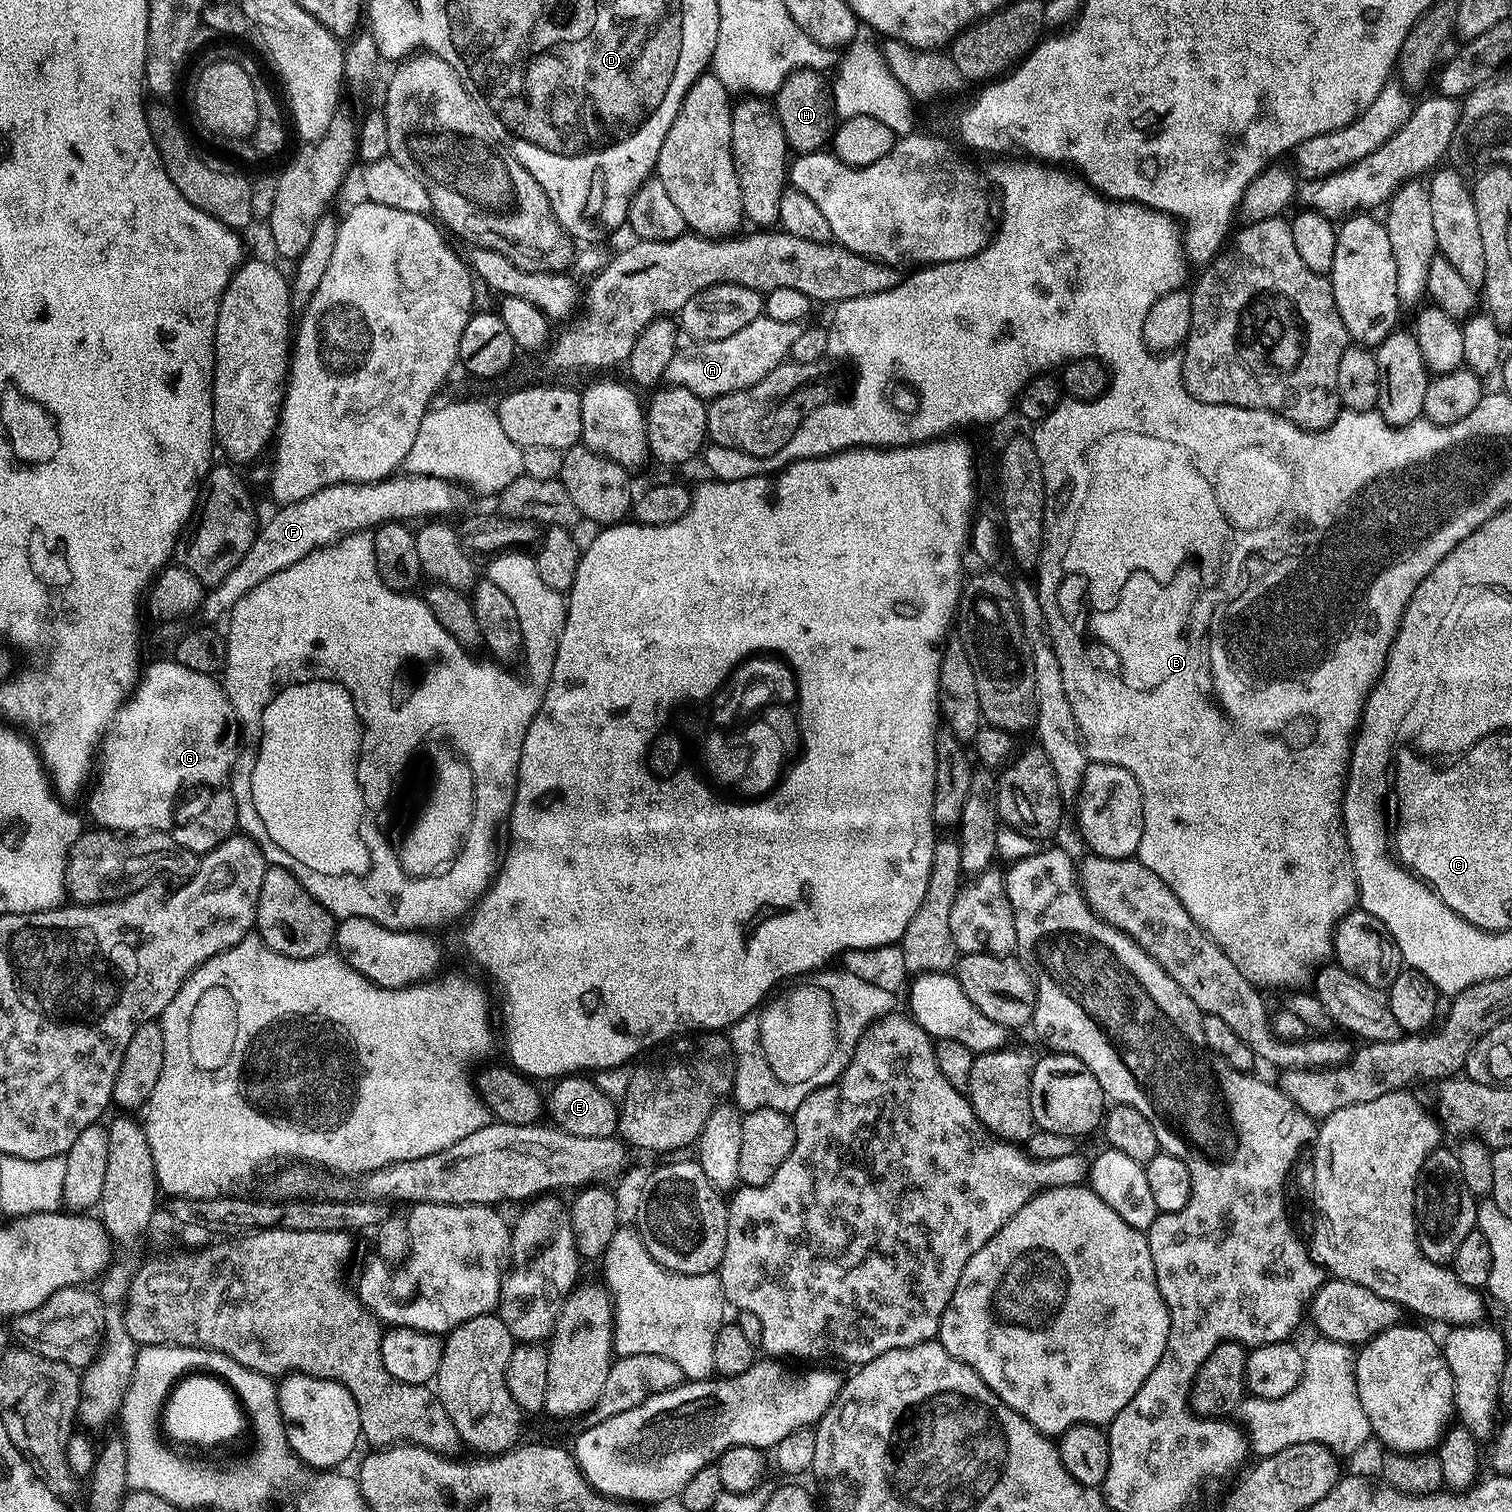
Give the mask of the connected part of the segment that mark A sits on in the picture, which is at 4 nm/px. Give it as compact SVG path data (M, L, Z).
M762 314L754 318L750 326L742 326L738 334L730 334L730 338L692 342L689 348L677 347L674 358L670 358L670 366L666 366L663 379L671 387L690 390L690 394L700 396L706 402L746 390L769 379L777 366L789 359L790 346L794 346L804 327L801 322L774 322L774 318Z

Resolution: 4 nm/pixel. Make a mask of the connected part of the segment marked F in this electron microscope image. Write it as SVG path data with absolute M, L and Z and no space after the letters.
M393 474L387 480L374 480L371 484L326 486L322 490L310 494L310 498L302 498L302 502L277 507L275 509L277 512L265 524L263 521L259 525L250 550L246 550L246 558L242 558L242 562L238 562L238 566L234 566L234 570L230 570L230 574L226 574L226 578L222 578L222 582L215 584L205 595L202 605L202 616L208 619L205 621L216 622L212 620L218 619L219 616L220 619L227 617L228 613L232 611L232 607L238 602L238 598L242 598L250 590L254 590L254 586L258 586L258 582L266 582L266 578L270 578L270 574L278 574L278 570L286 570L286 566L294 566L294 562L306 558L314 550L336 543L343 536L349 536L354 532L366 532L381 524L413 522L412 520L419 521L421 518L444 518L447 517L444 516L447 512L456 512L464 504L463 494L465 495L465 493L451 480L433 476L400 475Z

